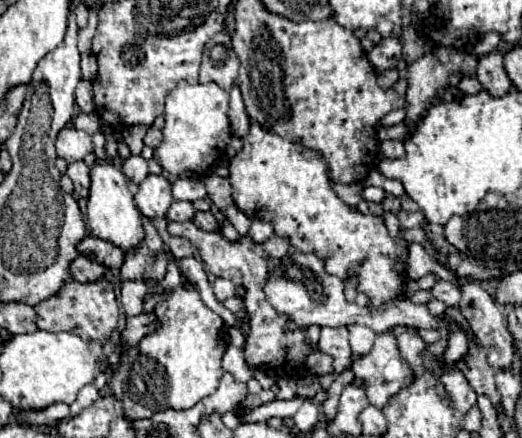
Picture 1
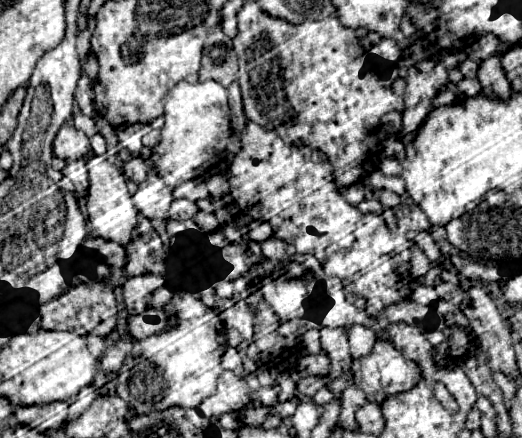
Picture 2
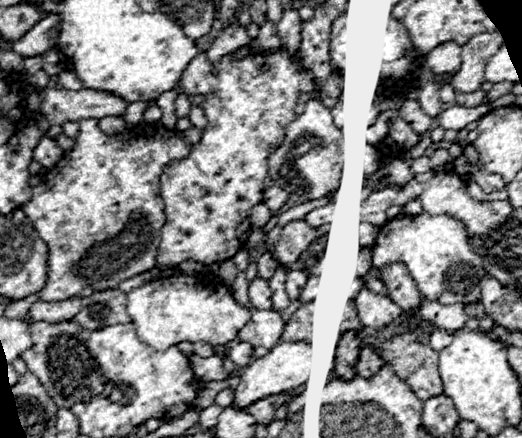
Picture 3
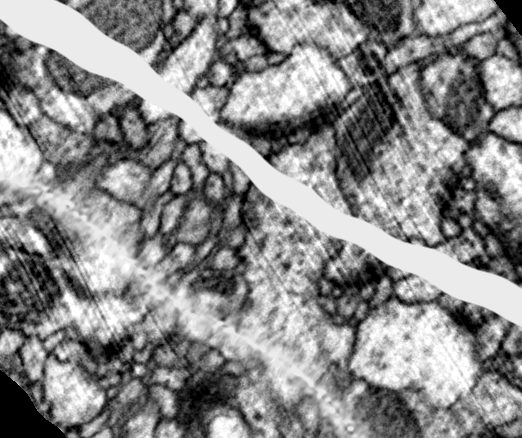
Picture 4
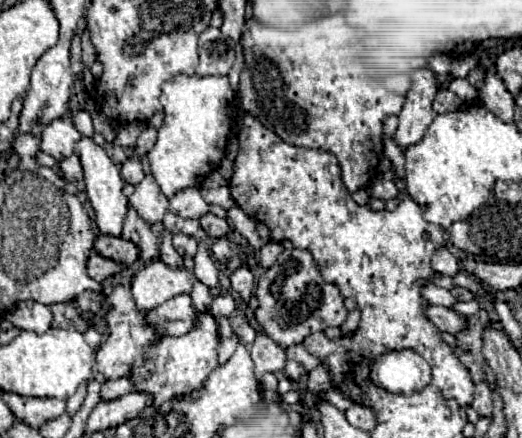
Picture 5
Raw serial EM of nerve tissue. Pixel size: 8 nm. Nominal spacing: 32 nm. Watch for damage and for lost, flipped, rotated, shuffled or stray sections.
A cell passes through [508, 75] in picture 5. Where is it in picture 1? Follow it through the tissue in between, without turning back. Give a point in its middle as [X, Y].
[521, 64]

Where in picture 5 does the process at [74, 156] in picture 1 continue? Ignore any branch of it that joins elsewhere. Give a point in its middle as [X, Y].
[59, 141]

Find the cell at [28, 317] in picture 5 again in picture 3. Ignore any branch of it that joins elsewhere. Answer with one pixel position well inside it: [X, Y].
[441, 414]

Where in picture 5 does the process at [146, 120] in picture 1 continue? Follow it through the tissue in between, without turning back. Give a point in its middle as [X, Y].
[143, 40]

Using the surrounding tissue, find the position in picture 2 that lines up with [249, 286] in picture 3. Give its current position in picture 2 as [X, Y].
[196, 199]

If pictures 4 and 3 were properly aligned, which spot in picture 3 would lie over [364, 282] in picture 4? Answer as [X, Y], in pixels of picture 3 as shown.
[152, 124]

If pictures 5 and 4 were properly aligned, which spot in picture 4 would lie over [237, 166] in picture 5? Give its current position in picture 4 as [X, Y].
[287, 151]

